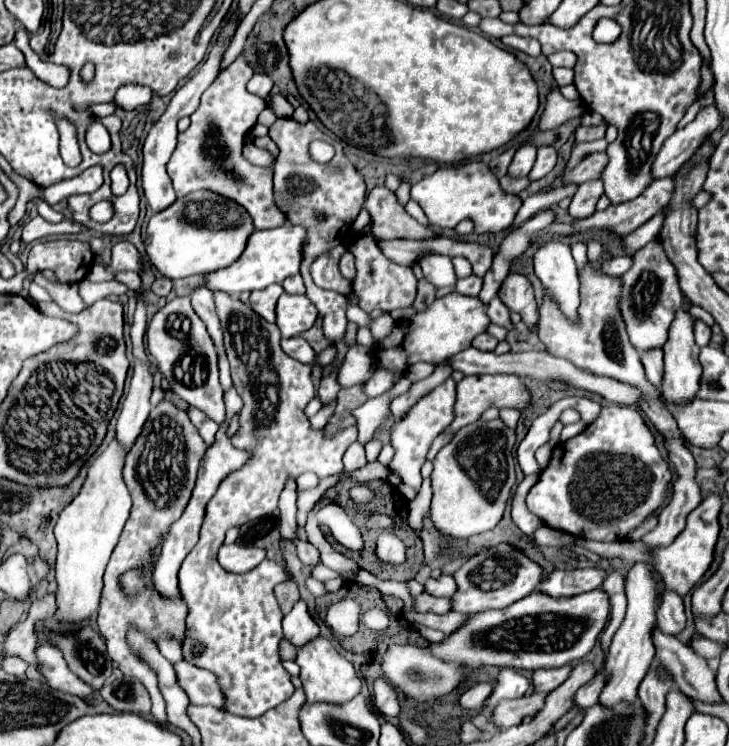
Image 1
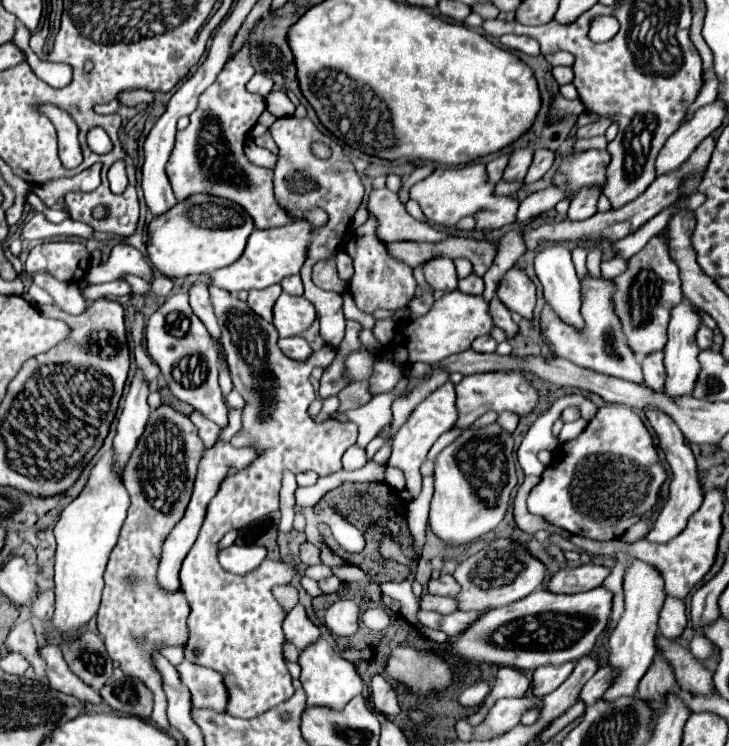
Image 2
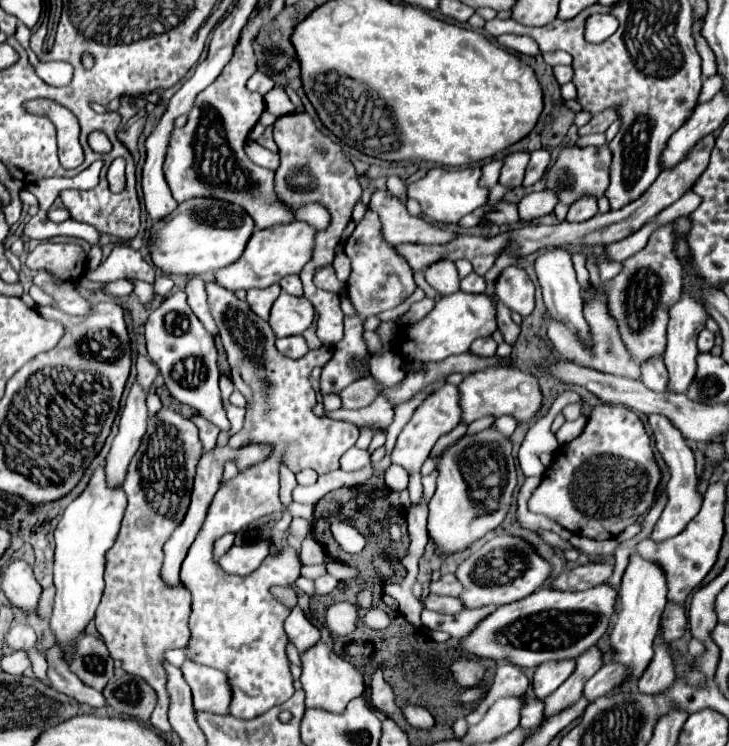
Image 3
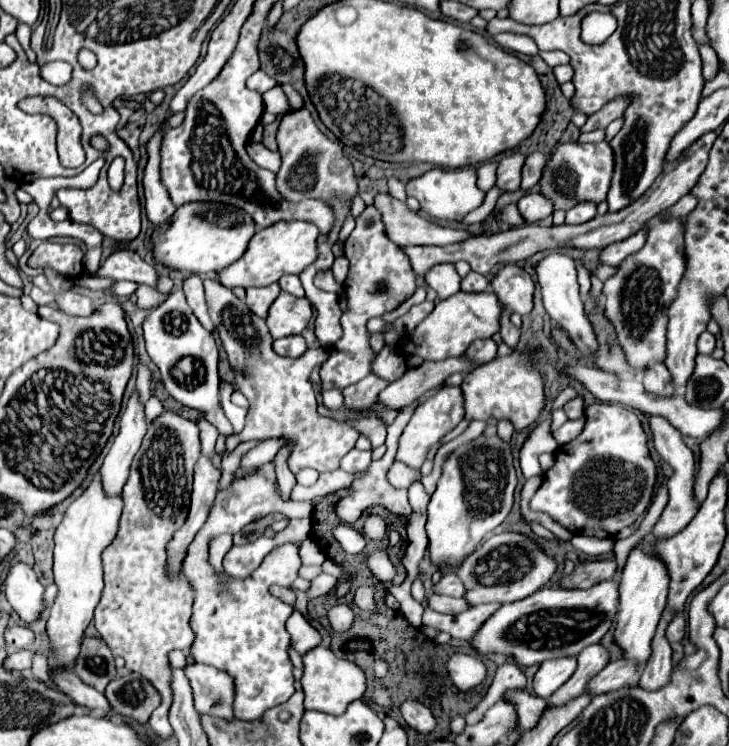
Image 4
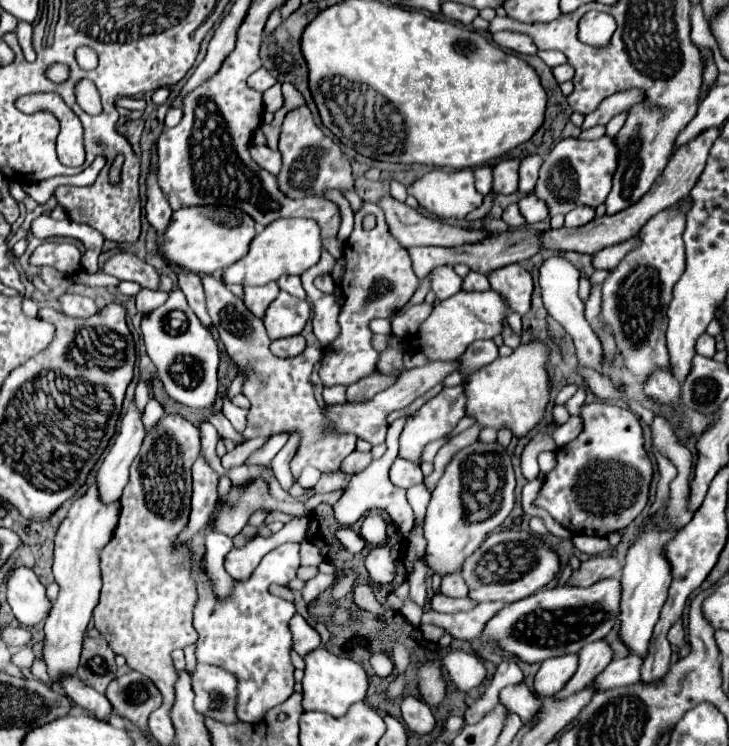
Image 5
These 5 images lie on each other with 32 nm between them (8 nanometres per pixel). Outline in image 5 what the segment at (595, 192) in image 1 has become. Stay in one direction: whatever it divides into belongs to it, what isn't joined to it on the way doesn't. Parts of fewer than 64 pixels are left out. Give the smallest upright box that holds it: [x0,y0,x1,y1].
[564,208,594,228]

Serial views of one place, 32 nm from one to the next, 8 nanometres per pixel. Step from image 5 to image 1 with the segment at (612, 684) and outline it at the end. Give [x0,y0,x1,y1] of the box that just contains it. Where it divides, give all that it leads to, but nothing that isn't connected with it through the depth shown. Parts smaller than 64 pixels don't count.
[574,672,606,710]

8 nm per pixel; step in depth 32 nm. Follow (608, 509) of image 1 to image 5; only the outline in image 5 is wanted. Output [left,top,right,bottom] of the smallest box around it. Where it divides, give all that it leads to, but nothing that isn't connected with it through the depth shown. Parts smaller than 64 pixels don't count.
[534,402,652,536]

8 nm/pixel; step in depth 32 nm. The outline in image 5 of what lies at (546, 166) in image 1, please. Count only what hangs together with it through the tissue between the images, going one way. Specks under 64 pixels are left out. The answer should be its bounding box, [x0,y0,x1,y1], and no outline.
[518,154,542,194]

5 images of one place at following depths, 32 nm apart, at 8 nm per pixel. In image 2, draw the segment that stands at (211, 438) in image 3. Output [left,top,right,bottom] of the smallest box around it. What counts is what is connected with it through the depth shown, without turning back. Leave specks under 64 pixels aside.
[190,410,220,448]

